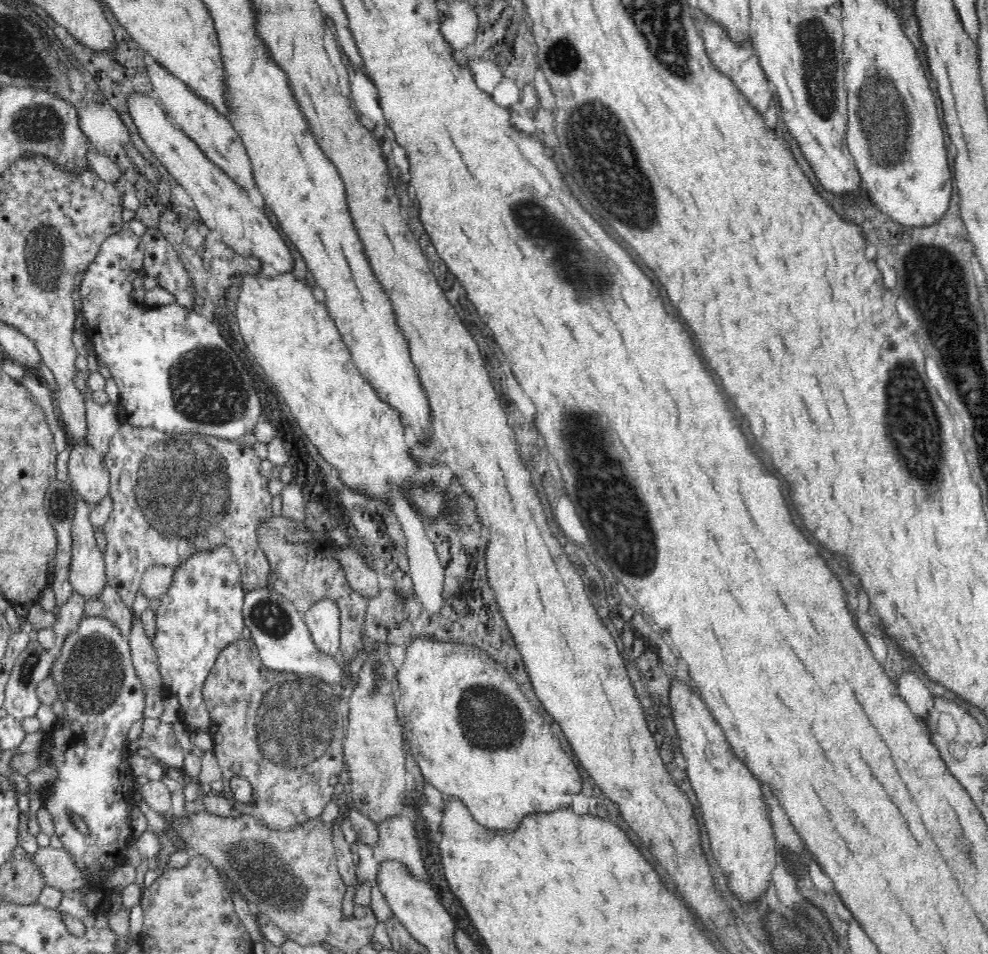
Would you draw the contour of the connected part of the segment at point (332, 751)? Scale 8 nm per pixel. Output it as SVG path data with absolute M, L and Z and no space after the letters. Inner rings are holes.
M250 637L248 640L242 638L232 641L219 650L218 659L211 666L202 686L202 698L210 713L212 749L222 771L222 796L232 808L238 808L244 814L262 820L266 827L275 830L291 830L306 823L306 820L320 818L325 806L333 799L334 784L339 780L339 771L344 768L343 742L348 719L344 719L339 710L330 712L330 700L326 700L320 690L314 692L314 688L308 684L310 683L304 679L300 684L296 674L275 671L262 664L256 644L253 644ZM234 776L242 777L252 785L253 798L249 803L239 803L233 797L230 781Z

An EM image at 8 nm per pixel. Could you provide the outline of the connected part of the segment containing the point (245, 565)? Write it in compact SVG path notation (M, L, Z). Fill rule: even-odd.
M120 424L115 430L114 436L110 440L109 450L105 455L103 463L106 465L110 475L109 495L112 497L112 510L109 519L103 526L103 532L107 541L106 550L103 554L105 562L105 575L107 576L107 584L116 588L124 604L132 609L132 604L136 593L141 588L141 576L150 565L172 565L177 566L185 563L186 560L192 559L194 555L212 554L214 551L221 550L226 547L233 554L235 562L238 562L239 584L246 594L254 591L265 591L268 588L268 578L271 576L271 568L268 555L260 541L258 540L258 528L262 528L269 518L272 516L272 493L268 491L269 479L262 477L259 471L261 460L253 448L245 447L241 441L231 442L230 440L217 439L215 436L186 434L176 435L164 434L162 431L156 430L154 427L134 424Z

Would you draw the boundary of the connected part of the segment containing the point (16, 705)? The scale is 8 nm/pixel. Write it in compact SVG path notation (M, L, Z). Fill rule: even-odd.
M32 636L11 668L3 693L3 708L18 721L36 716L41 700L37 688L55 663L54 654L44 649Z

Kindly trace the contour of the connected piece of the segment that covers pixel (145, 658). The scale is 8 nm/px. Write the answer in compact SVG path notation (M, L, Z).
M133 617L129 634L132 665L138 679L144 685L144 718L157 718L164 712L162 701L163 682L160 676L158 657L150 638L144 631L141 619Z

